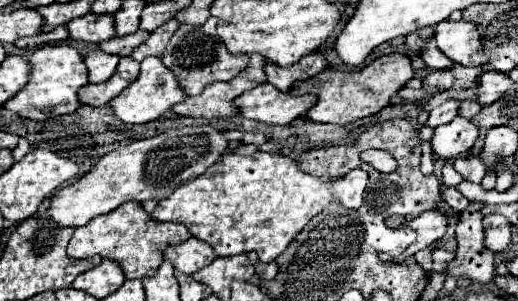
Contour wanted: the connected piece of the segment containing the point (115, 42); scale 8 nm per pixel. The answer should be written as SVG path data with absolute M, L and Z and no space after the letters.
M138 30L130 36L114 36L112 40L106 40L106 42L100 42L100 48L104 52L110 52L110 54L118 54L118 56L130 56L132 50L142 44L150 34L146 30Z

